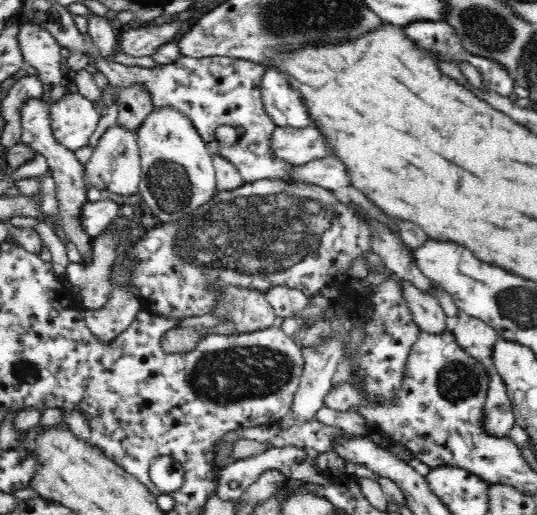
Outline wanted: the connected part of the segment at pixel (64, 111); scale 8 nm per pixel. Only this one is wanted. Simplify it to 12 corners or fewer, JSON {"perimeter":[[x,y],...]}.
{"perimeter":[[76,90],[50,107],[56,141],[88,144],[100,116]]}

